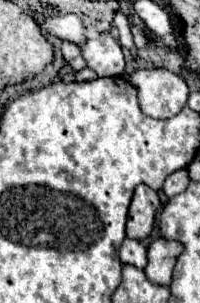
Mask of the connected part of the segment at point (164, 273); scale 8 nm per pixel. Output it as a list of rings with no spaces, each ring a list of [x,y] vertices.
[[[164,237],[154,239],[148,247],[148,265],[144,269],[148,281],[156,285],[170,285],[174,265],[182,255],[182,251],[184,245],[180,241],[172,241]]]

